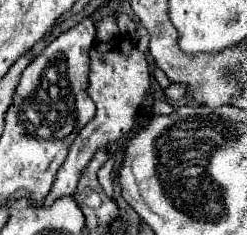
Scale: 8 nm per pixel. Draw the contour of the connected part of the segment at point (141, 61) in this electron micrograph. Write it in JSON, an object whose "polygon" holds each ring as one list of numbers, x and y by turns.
{"polygon":[[119,36,109,42,99,42,91,48,89,54,89,96,97,106,95,118,85,124,85,128,79,132,77,140,71,144,69,154,65,158,65,168,57,172,57,178,53,182,53,188,49,196,45,198,43,206,53,204,53,200,71,196,77,188,77,178,81,170,89,164,91,156,99,150,105,148,109,142,119,140,123,134,127,134,133,128,135,114,141,106,141,100,145,92,149,90,149,64,147,58,137,50,137,44,131,38]]}

